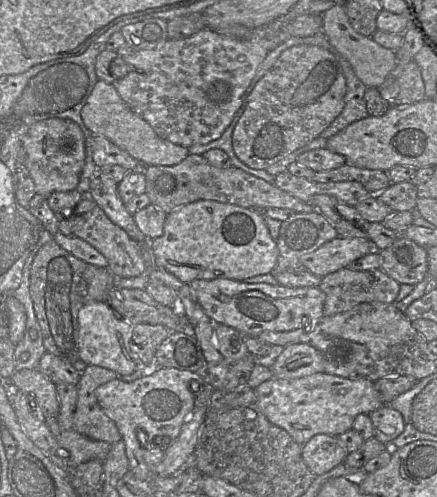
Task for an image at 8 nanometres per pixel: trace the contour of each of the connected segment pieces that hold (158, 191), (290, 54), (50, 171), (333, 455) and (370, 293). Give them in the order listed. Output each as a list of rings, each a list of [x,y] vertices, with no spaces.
[[[189,154],[179,164],[173,166],[148,166],[144,172],[145,194],[151,205],[166,214],[183,205],[199,200],[213,200],[239,207],[265,211],[268,208],[289,209],[295,213],[310,213],[315,209],[306,202],[281,190],[272,183],[250,175],[233,166],[218,168],[208,163],[202,155]]]
[[[298,44],[286,48],[247,96],[245,110],[232,134],[232,147],[246,166],[265,170],[318,137],[341,113],[346,78],[327,49]]]
[[[47,118],[35,122],[23,137],[28,153],[25,165],[34,181],[36,193],[48,197],[53,192],[76,190],[86,158],[86,136],[72,120]]]
[[[326,434],[313,436],[301,448],[302,459],[314,476],[325,474],[344,463],[347,454],[337,437]]]
[[[342,268],[321,278],[318,288],[325,294],[323,316],[332,316],[348,311],[366,302],[393,303],[398,295],[400,283],[381,269],[353,271]]]

